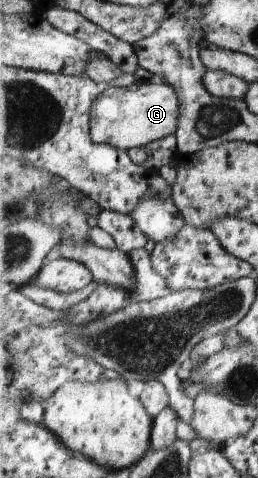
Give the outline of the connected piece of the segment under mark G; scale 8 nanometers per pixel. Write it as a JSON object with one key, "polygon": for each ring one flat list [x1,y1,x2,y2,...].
{"polygon":[[130,80,125,86,104,87,91,108,91,133,95,143,109,144,125,151,176,134,181,122,181,100,172,85]]}

